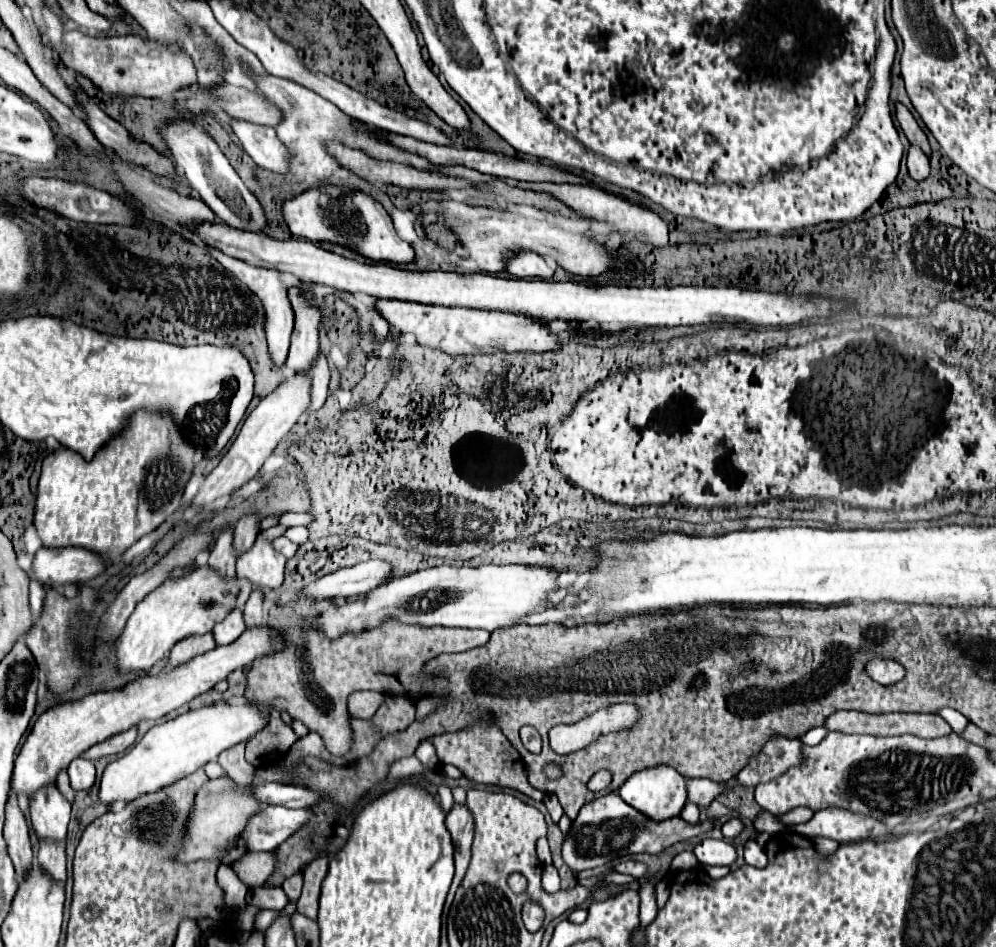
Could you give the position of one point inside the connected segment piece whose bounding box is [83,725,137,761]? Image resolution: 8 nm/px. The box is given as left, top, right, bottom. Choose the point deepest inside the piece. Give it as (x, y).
(118, 743)

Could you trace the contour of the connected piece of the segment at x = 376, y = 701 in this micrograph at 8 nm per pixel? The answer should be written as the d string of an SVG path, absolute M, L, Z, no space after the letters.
M357 691L349 697L349 713L359 719L371 719L377 707L383 705L383 695L375 691Z

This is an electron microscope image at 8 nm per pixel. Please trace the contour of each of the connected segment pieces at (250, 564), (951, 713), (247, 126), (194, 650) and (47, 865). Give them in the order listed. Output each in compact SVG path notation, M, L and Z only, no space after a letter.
M257 537L251 551L237 559L237 577L249 579L257 589L279 589L285 579L285 561L269 541Z
M944 707L942 708L938 714L951 726L953 731L963 731L965 729L965 725L969 723L969 719L965 719L959 711L955 711L955 709Z
M229 119L229 125L239 137L243 149L259 167L279 175L291 173L291 151L287 151L285 143L277 137L273 127L233 119Z
M201 635L201 637L187 637L183 641L179 641L169 655L169 667L177 667L179 663L187 663L187 659L195 659L195 655L203 655L207 651L211 651L215 647L213 635Z
M41 841L41 849L37 853L39 867L45 875L51 877L55 883L65 885L65 845L49 845Z

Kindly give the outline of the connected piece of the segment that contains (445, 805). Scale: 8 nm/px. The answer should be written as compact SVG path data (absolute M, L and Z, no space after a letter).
M441 785L437 791L439 791L439 805L441 805L443 813L449 813L449 811L453 809L453 797L451 797L451 789L449 789L449 787L445 787L445 785Z

